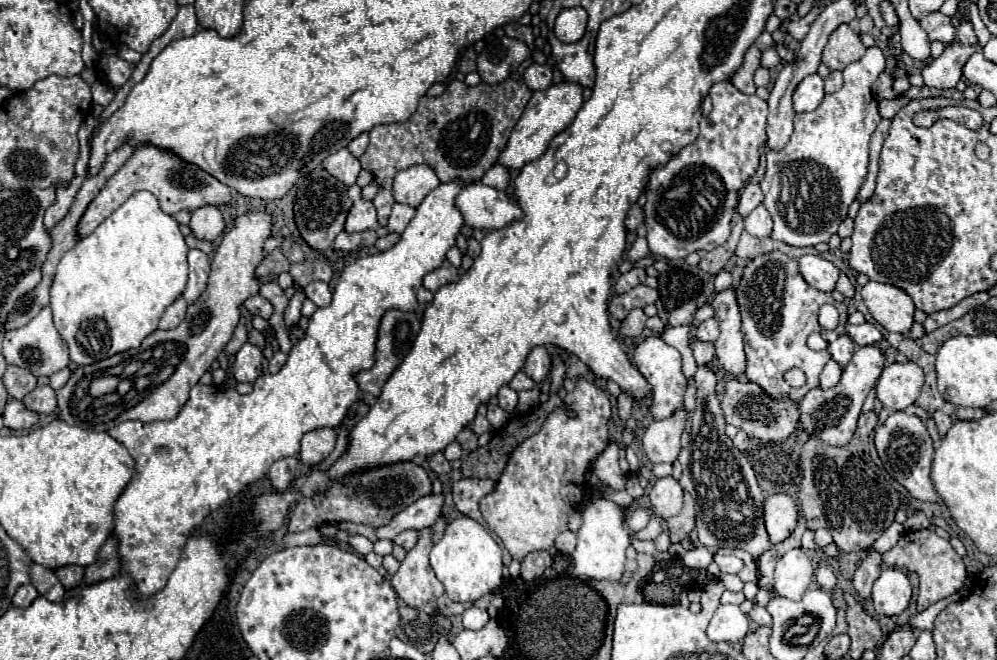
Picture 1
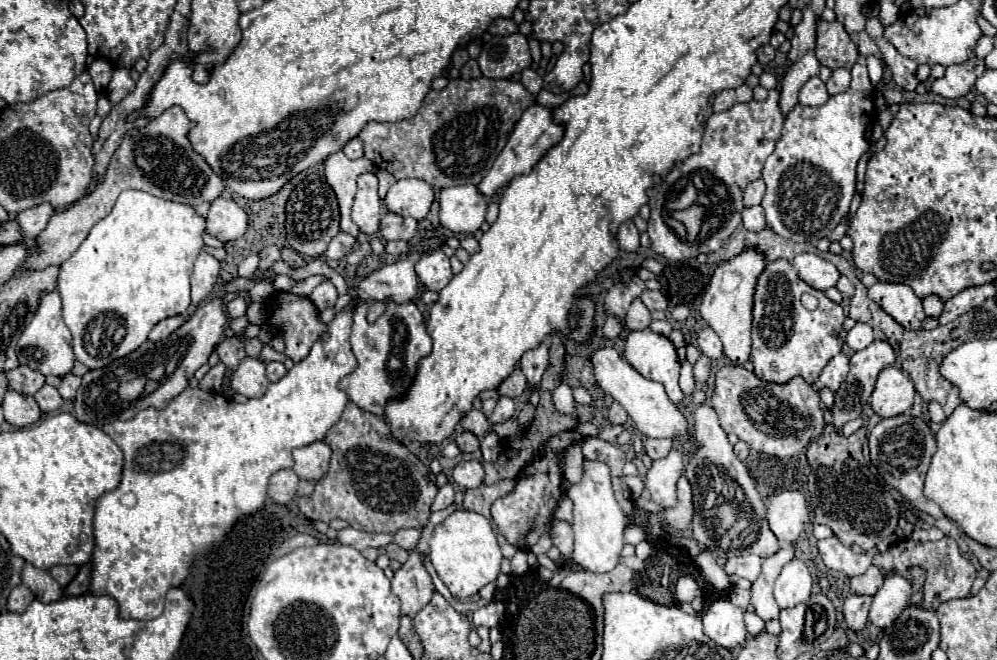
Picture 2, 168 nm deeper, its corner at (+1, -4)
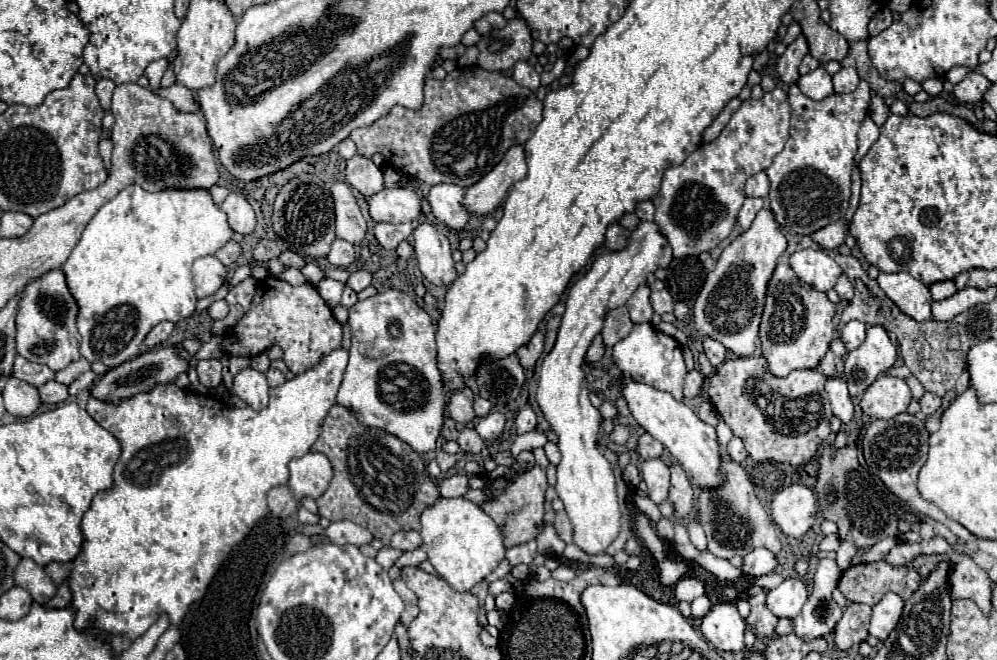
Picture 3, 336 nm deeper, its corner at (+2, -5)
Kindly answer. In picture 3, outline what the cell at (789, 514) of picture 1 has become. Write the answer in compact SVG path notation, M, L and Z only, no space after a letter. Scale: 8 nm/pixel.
M802 484L784 488L772 500L772 520L790 538L802 538L816 520L816 496Z

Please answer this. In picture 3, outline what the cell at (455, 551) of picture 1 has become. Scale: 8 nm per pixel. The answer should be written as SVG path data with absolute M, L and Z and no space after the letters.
M438 498L434 506L426 508L422 514L422 548L428 554L430 564L438 574L458 592L468 592L472 586L482 582L490 572L498 568L504 560L502 534L496 522L482 512L482 508L464 498L442 500Z

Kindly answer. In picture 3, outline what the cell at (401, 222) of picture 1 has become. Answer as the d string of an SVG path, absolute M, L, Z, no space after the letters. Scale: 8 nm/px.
M376 222L374 226L374 236L378 244L386 250L394 250L402 240L406 240L414 232L412 222L404 224L390 224L390 222Z

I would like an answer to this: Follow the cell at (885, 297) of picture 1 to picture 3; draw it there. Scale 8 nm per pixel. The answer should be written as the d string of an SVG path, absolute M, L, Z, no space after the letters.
M880 272L880 276L876 278L880 288L886 292L886 296L912 320L916 322L924 322L930 320L930 306L932 306L932 296L928 286L924 286L922 282L914 280L910 274L906 272L898 272L898 274L884 274Z

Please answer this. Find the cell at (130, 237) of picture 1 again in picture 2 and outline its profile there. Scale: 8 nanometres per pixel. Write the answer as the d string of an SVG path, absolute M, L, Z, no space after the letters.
M127 189L119 195L107 217L93 225L79 249L61 265L57 289L63 299L63 319L73 333L75 357L89 369L107 367L111 361L133 353L147 341L149 331L167 317L185 315L191 307L189 277L193 261L205 247L205 217L195 207L167 201L145 191Z

